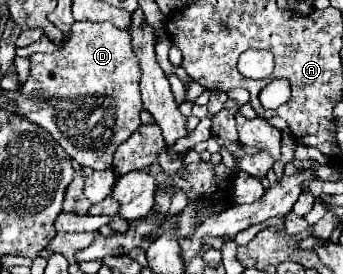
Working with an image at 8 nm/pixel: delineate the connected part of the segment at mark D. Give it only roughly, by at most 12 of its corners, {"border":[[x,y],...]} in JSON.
{"border":[[73,23],[29,57],[17,115],[109,169],[141,127],[127,31]]}

